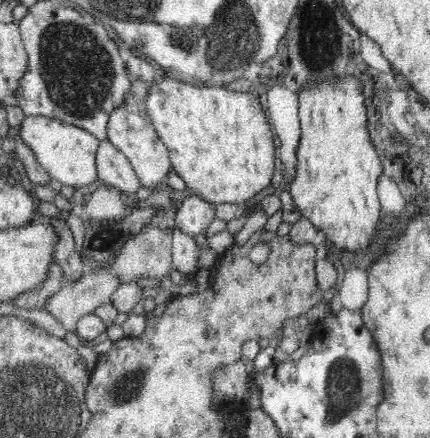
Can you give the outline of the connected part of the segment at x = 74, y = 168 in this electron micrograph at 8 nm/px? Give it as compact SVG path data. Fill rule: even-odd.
M40 115L26 116L18 135L33 151L38 163L58 182L68 186L86 186L98 179L96 154L100 141L78 125Z

